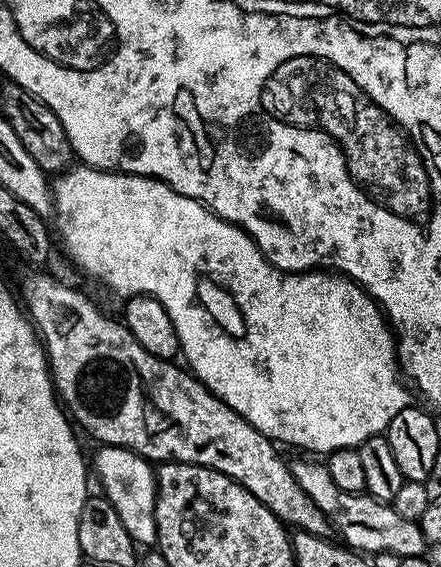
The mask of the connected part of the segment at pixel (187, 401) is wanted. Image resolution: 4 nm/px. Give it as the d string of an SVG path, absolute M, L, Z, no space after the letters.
M27 269L23 276L19 279L19 291L17 287L17 295L21 300L22 306L25 308L26 314L29 316L40 340L45 348L47 362L49 364L49 374L53 380L53 386L57 392L58 398L61 400L62 406L69 412L70 418L80 423L93 438L96 444L106 445L108 447L124 447L133 453L142 455L148 461L170 461L173 463L192 463L193 465L201 465L209 469L217 469L217 473L225 473L225 477L229 477L233 481L237 481L245 489L249 489L249 493L253 493L253 497L257 497L257 501L261 501L261 505L265 505L265 509L269 509L279 518L288 528L295 531L308 531L314 535L326 536L329 531L329 524L325 516L321 513L321 509L313 502L305 493L305 489L301 489L297 485L297 481L291 473L290 466L287 461L283 461L278 455L276 444L267 436L262 435L260 431L253 425L249 425L242 419L239 414L231 408L228 403L224 403L218 395L211 394L206 386L200 380L196 379L190 370L182 371L179 367L174 367L174 362L158 359L153 353L149 353L145 349L141 349L141 345L129 333L129 329L118 318L110 319L105 312L99 311L99 307L87 295L82 295L75 287L70 287L67 283L62 283L59 279L54 279L51 275L46 275L43 269Z

